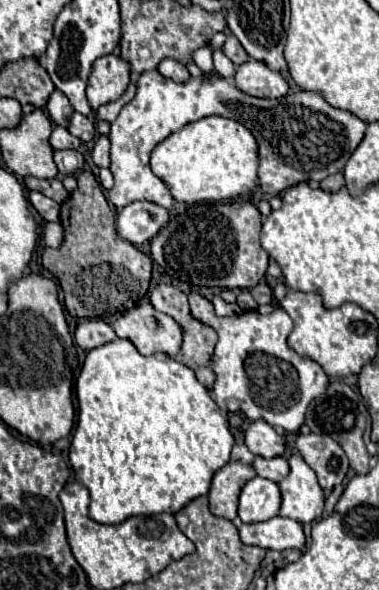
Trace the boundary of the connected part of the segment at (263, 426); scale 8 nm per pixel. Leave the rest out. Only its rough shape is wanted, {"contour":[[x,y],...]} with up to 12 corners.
{"contour":[[266,420],[250,422],[246,446],[262,458],[282,456],[284,438]]}

